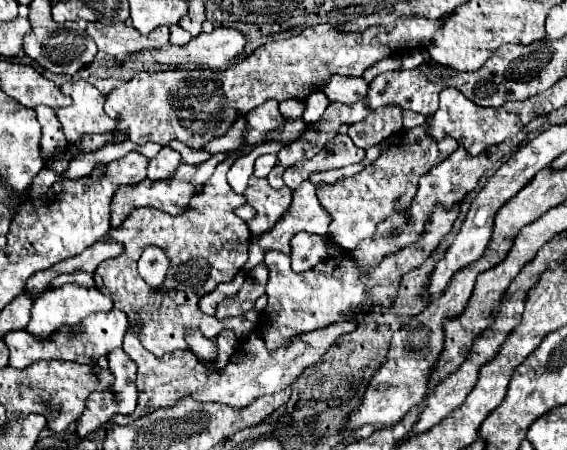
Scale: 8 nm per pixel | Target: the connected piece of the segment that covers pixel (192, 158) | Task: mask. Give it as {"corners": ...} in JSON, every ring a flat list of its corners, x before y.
{"corners":[[177,140,171,141,168,146,180,153,183,162,191,165,198,165,212,156,207,151,204,151,204,149,191,149,184,143]]}

